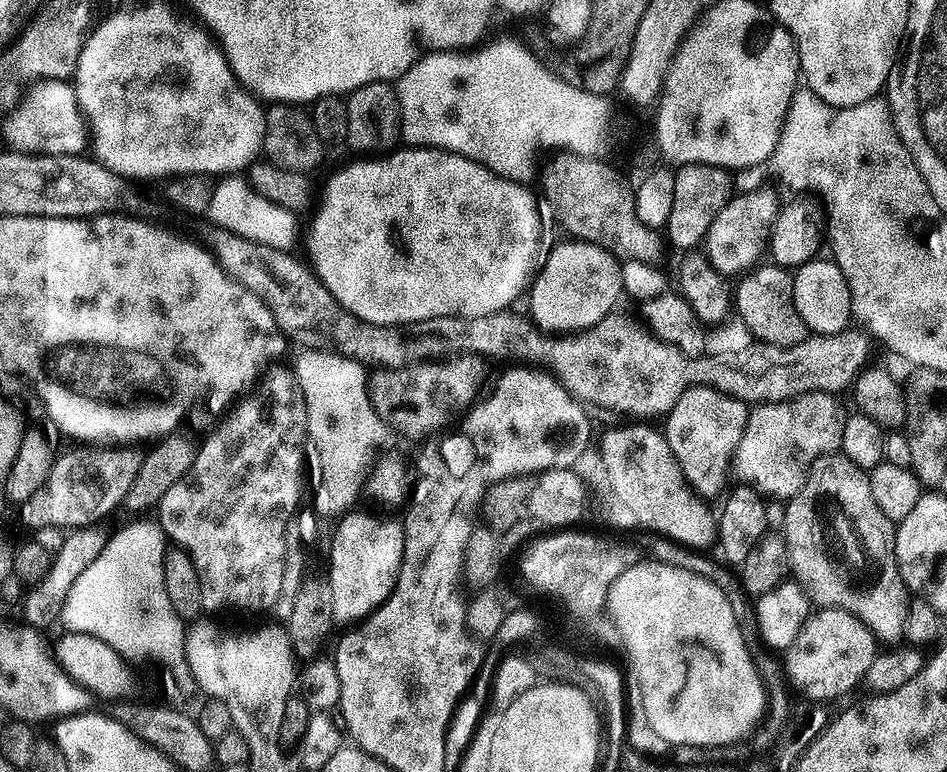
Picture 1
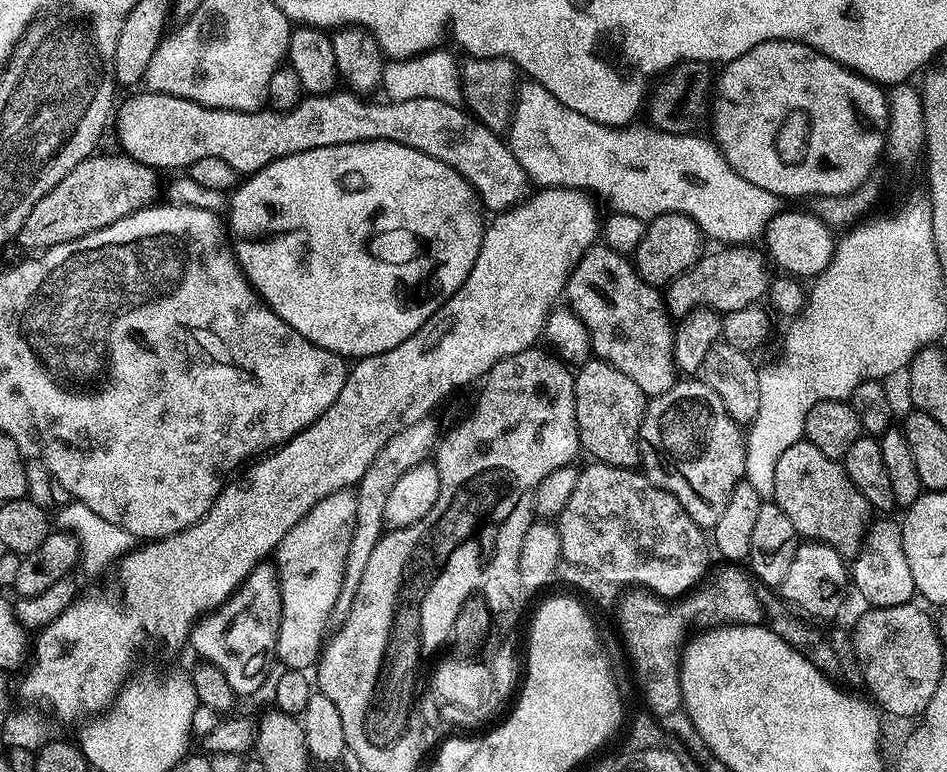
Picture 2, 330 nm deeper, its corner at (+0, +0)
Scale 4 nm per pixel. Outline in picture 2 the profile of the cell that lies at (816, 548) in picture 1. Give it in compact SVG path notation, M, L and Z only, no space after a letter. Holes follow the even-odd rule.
M806 438L794 442L794 446L789 446L782 458L778 458L771 499L786 513L786 518L794 522L794 530L801 537L830 544L845 558L855 557L859 552L870 523L870 505L862 498L858 486L850 482L843 463L822 454L822 450Z

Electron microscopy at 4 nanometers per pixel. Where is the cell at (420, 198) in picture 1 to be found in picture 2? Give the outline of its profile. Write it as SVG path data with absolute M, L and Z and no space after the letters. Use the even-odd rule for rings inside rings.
M390 143L322 146L321 149L313 152L290 154L283 160L272 161L268 167L258 169L257 172L249 175L244 182L245 184L240 182L235 185L234 191L231 193L230 199L226 204L226 213L228 212L229 218L232 219L232 228L230 224L230 232L234 237L231 241L232 250L236 254L236 261L240 263L240 269L244 271L244 276L248 279L249 284L252 285L252 289L260 295L260 299L267 304L268 308L274 310L278 314L278 318L285 320L294 330L298 330L298 334L302 334L302 338L310 338L310 342L314 342L318 346L322 346L326 350L330 350L334 354L345 358L373 356L379 352L394 350L394 346L398 342L406 342L406 338L410 338L410 334L414 334L414 330L418 330L418 326L422 326L422 322L426 322L426 318L430 318L430 314L434 314L437 307L443 304L447 297L454 295L458 290L458 286L462 286L462 282L466 282L466 278L470 274L470 266L474 266L474 258L478 258L478 250L482 246L486 220L485 217L480 217L482 205L477 197L476 191L466 182L466 178L462 178L462 174L458 174L458 170L446 166L446 162L438 162L434 158L430 158L430 154L412 151L410 146Z

